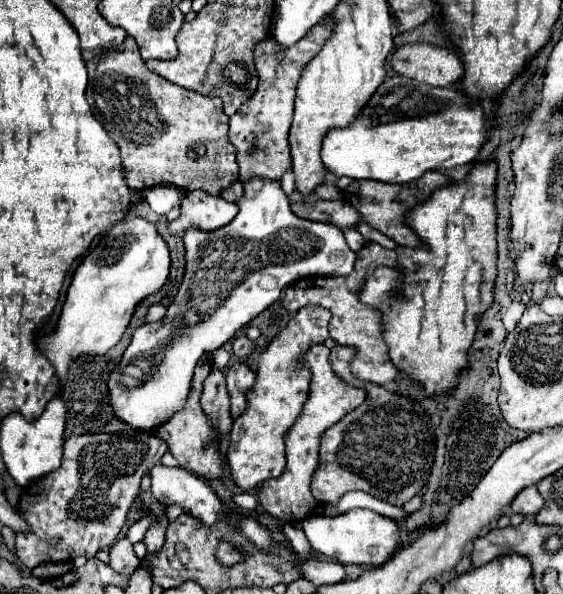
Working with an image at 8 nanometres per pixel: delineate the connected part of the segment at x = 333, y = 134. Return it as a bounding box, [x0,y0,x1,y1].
[321,76,493,184]

